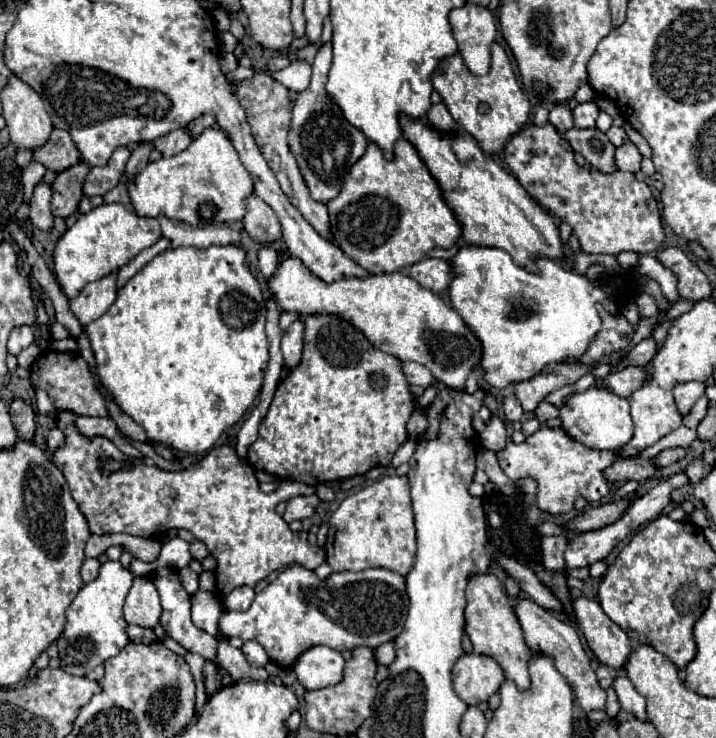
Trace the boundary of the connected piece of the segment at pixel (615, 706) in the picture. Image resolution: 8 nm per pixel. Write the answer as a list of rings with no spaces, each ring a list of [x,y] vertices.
[[[613,688],[607,690],[607,702],[605,702],[605,712],[609,718],[617,718],[619,714],[619,700],[617,700],[617,694]]]

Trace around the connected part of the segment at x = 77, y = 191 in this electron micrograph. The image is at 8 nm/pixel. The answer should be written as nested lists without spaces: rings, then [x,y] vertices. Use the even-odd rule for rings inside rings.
[[[77,164],[77,166],[57,174],[57,178],[51,186],[53,188],[53,198],[51,198],[53,216],[69,218],[77,210],[77,204],[83,198],[81,186],[83,186],[87,172],[89,172],[87,164]],[[77,176],[81,176],[81,182],[79,182]]]

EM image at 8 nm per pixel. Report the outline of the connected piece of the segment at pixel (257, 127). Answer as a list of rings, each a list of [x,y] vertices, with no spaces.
[[[255,74],[253,78],[239,82],[237,98],[239,98],[239,104],[245,108],[247,122],[251,126],[251,134],[253,134],[263,158],[267,160],[269,168],[275,172],[285,196],[291,200],[291,204],[305,216],[305,220],[323,238],[331,238],[327,206],[321,204],[321,202],[315,202],[311,198],[311,194],[307,194],[307,184],[303,182],[303,174],[299,174],[299,166],[295,162],[295,156],[291,154],[291,150],[287,146],[287,134],[289,134],[289,124],[291,124],[291,96],[289,96],[289,90],[285,86],[281,86],[279,82],[275,82],[273,78],[265,76],[265,74]]]

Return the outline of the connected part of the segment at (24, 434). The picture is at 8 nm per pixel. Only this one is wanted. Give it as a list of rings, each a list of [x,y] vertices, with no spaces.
[[[17,398],[9,406],[9,414],[11,414],[13,426],[15,426],[17,434],[19,434],[19,438],[31,440],[33,434],[35,434],[35,412],[33,412],[33,406],[29,402],[23,402],[23,400]]]

